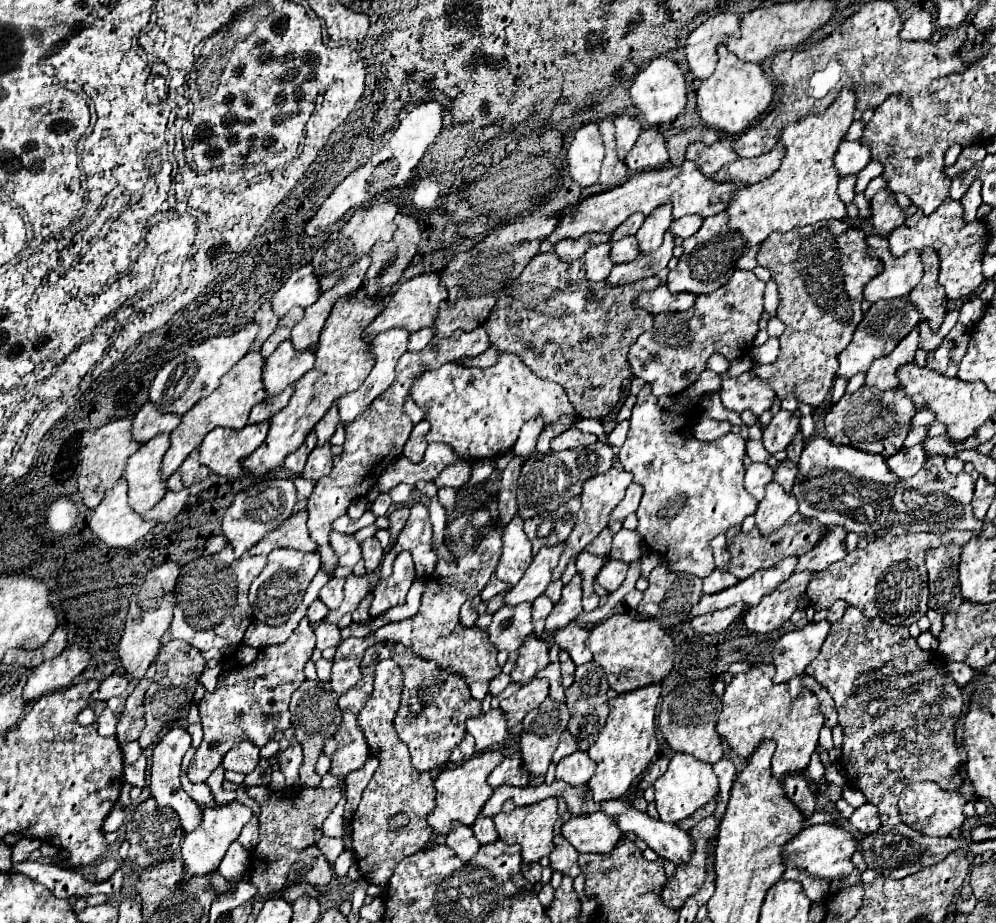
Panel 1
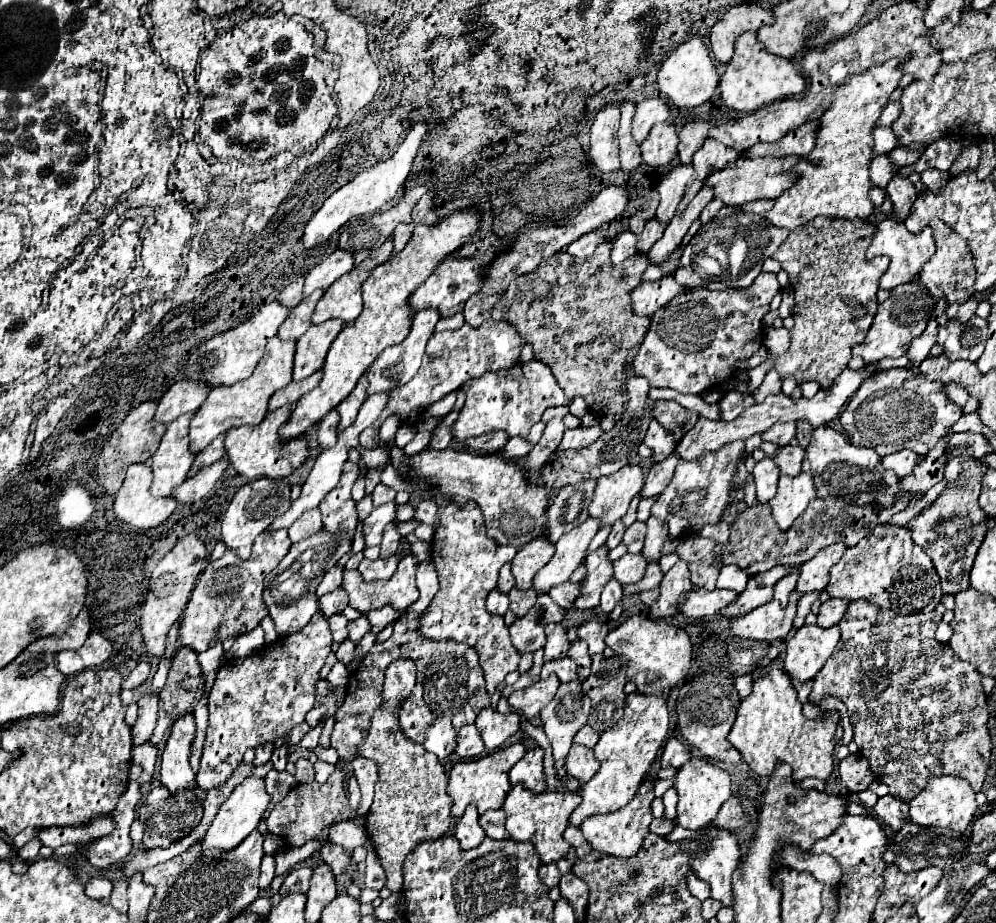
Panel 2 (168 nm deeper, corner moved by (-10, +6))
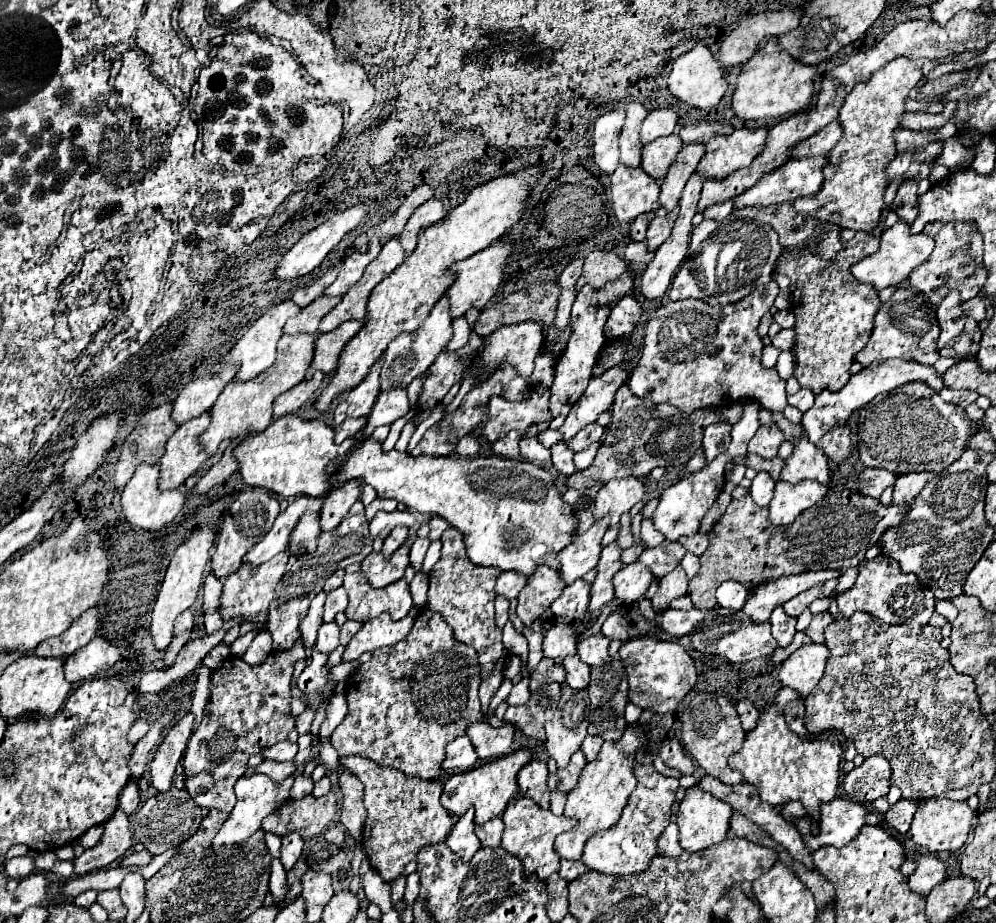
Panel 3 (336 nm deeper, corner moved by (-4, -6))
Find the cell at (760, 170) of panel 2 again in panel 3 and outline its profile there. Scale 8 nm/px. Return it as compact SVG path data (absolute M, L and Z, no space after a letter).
M812 156L812 158L794 158L786 162L780 170L774 170L766 176L762 176L752 188L748 188L744 194L734 198L734 206L744 208L744 206L770 206L770 204L782 204L788 200L804 198L804 196L814 196L820 192L820 186L824 182L824 166L828 164L826 156Z

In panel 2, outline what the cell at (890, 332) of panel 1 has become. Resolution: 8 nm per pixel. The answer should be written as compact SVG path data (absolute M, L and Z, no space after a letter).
M916 282L902 284L902 286L894 288L890 292L890 298L878 306L878 312L874 316L874 322L872 322L864 342L854 346L852 356L864 358L866 364L874 364L884 356L890 356L890 358L904 356L910 340L924 332L924 328L930 320L930 312L934 310L934 304L936 304L936 300L928 294L928 290L918 286Z

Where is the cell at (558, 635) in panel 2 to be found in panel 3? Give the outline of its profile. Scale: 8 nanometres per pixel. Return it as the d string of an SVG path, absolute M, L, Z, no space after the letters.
M556 624L546 632L544 656L552 658L556 664L562 664L566 656L576 654L576 644L578 644L576 628L570 624Z

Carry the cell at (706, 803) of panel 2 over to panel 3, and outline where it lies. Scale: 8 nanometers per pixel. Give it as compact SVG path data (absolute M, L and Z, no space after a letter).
M694 786L694 788L686 790L686 798L682 800L676 818L678 818L682 848L686 852L700 852L700 850L706 850L710 846L720 844L722 840L726 840L726 834L730 830L732 808L726 802L716 800L712 794L704 792L700 786Z

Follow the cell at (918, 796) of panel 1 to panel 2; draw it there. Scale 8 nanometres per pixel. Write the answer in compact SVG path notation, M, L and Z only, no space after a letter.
M938 776L932 778L926 788L910 800L910 818L920 826L938 826L938 828L950 828L956 832L964 832L968 824L974 818L974 812L978 808L974 800L974 790L964 778L958 776Z

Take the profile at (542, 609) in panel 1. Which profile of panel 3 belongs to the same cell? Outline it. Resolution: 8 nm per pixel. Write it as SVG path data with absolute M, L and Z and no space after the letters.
M582 578L572 582L572 586L566 586L564 592L552 602L550 610L558 620L574 622L578 620L590 604L590 584Z

